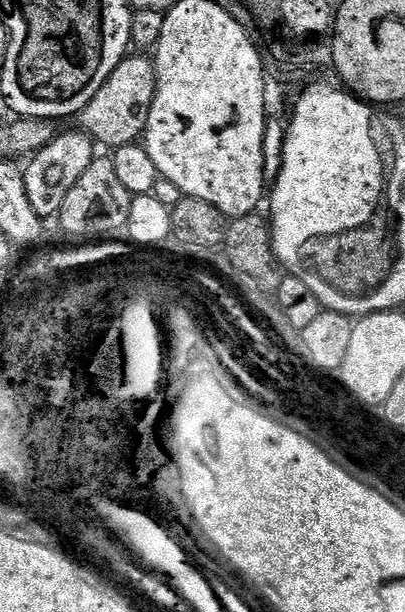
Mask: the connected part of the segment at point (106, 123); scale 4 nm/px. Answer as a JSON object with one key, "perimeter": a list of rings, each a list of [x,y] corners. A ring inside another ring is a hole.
{"perimeter":[[[126,56],[124,61],[111,71],[107,83],[95,91],[95,99],[87,103],[81,112],[76,114],[80,132],[92,137],[98,146],[110,145],[110,150],[116,151],[124,145],[131,145],[142,140],[147,123],[147,115],[151,111],[151,103],[155,99],[157,90],[157,70],[147,56]]]}

